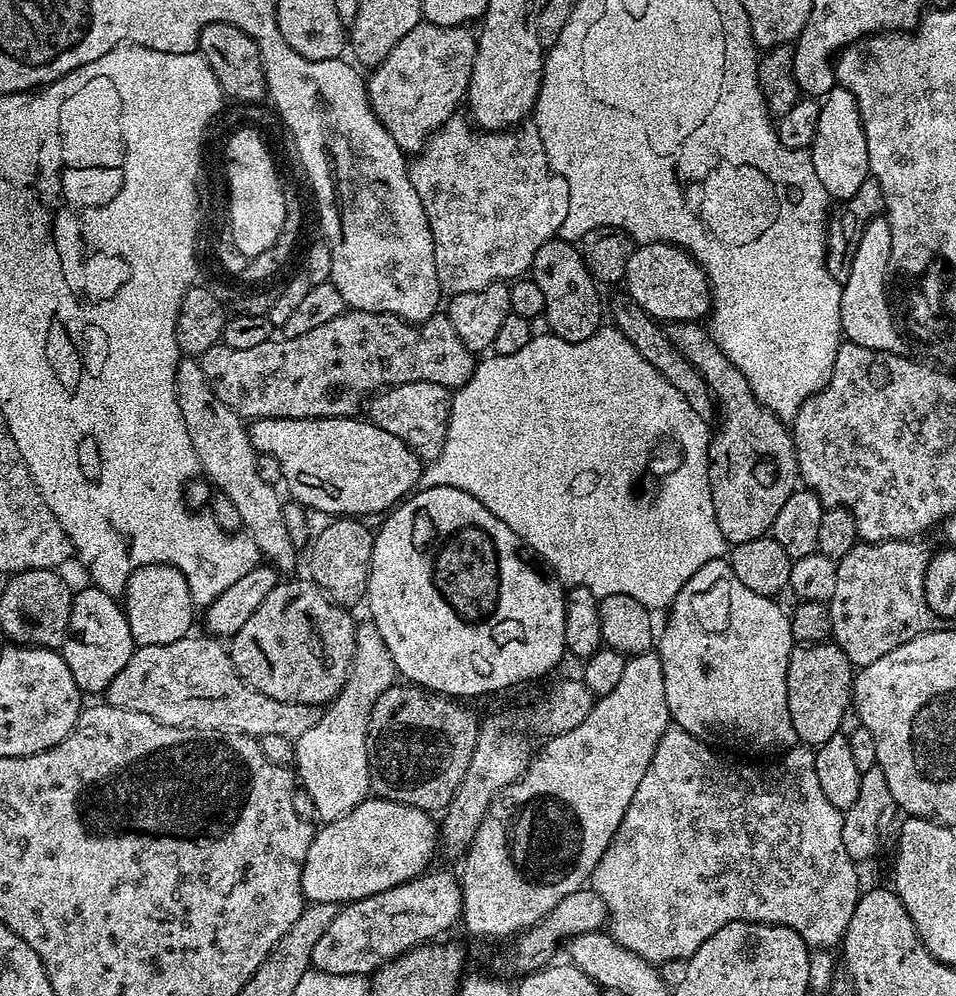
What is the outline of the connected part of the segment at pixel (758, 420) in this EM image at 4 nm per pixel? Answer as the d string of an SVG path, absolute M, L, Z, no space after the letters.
M669 320L663 325L663 330L666 338L670 338L670 342L674 342L674 346L684 355L686 362L690 362L690 366L702 374L718 405L720 433L717 436L715 433L708 442L708 481L710 498L714 502L714 518L718 522L718 530L722 530L722 538L733 546L767 537L774 526L774 518L798 488L796 451L792 445L789 425L775 416L765 404L758 402L742 372L722 354L711 331L703 323L695 320Z

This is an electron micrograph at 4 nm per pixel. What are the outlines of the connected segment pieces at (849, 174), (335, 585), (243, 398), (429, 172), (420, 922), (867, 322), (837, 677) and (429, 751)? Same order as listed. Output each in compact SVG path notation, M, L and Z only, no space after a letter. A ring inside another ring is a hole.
M839 84L833 85L831 91L823 97L816 118L815 138L812 139L808 153L822 186L835 201L849 200L861 188L862 182L868 179L869 156L865 132L861 126L857 99L848 88Z
M336 518L324 529L315 533L310 544L312 557L308 560L310 579L323 592L341 606L353 606L365 599L368 591L368 575L372 561L373 529L367 528L360 518Z
M345 310L340 316L330 319L330 322L325 322L322 326L315 327L314 330L307 331L306 334L301 334L288 340L285 338L273 338L262 342L262 346L250 346L250 350L234 350L221 342L210 346L210 350L202 353L198 359L202 366L202 374L206 374L206 382L210 382L210 390L214 390L214 394L218 394L218 398L222 398L222 402L226 402L226 406L230 406L230 410L234 410L236 415L241 418L259 418L261 416L273 416L274 418L356 416L359 413L360 403L362 403L362 408L365 401L373 394L379 393L386 388L392 388L395 384L434 382L438 386L449 390L461 388L472 377L472 371L476 369L478 363L477 357L465 346L462 338L458 338L458 330L454 330L454 326L448 321L447 315L437 314L429 318L429 320L409 322L385 312L357 312L355 310Z
M463 115L452 116L441 128L437 128L429 136L428 143L409 163L408 177L410 182L414 182L414 190L418 190L418 198L422 198L422 206L426 210L426 218L430 222L430 230L434 238L434 266L438 274L441 293L448 298L458 294L470 294L470 290L482 290L482 286L511 282L523 277L532 267L534 254L538 254L540 247L559 233L562 222L566 222L566 213L570 211L570 186L566 186L566 178L562 178L552 170L550 162L546 158L546 150L542 146L542 138L538 134L535 123L532 122L521 123L511 130L489 132L477 130Z
M428 870L423 875L416 876L402 885L396 885L392 889L382 893L372 894L360 901L345 903L340 913L330 922L326 934L318 938L312 951L312 968L326 974L354 974L367 977L369 974L396 959L403 952L409 952L419 944L427 944L435 941L447 928L452 928L462 916L462 890L459 879L448 872L434 872Z
M882 214L875 216L859 236L850 276L841 285L839 320L841 333L849 343L879 352L903 355L906 350L902 340L903 335L895 322L888 291L888 277L893 257L892 247L887 217Z
M834 642L793 647L786 670L786 694L790 722L794 722L801 745L819 746L837 735L842 714L852 704L853 679L854 666Z
M397 682L380 695L378 702L374 702L370 710L366 738L372 779L371 791L377 797L409 804L431 814L447 808L456 796L458 786L470 766L476 739L480 733L478 716L460 704L463 703L408 682Z

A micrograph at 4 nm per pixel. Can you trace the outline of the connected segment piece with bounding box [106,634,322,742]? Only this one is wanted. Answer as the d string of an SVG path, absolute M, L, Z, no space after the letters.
M189 634L178 642L170 642L170 646L142 646L132 653L130 662L114 674L114 682L110 682L106 693L107 703L122 710L134 710L138 714L150 714L158 722L166 726L179 728L196 728L200 732L241 732L257 738L266 734L278 734L282 738L295 742L322 715L315 704L291 704L278 702L258 690L254 690L238 674L232 665L232 658L227 647L224 648L219 639L211 635L196 636Z

